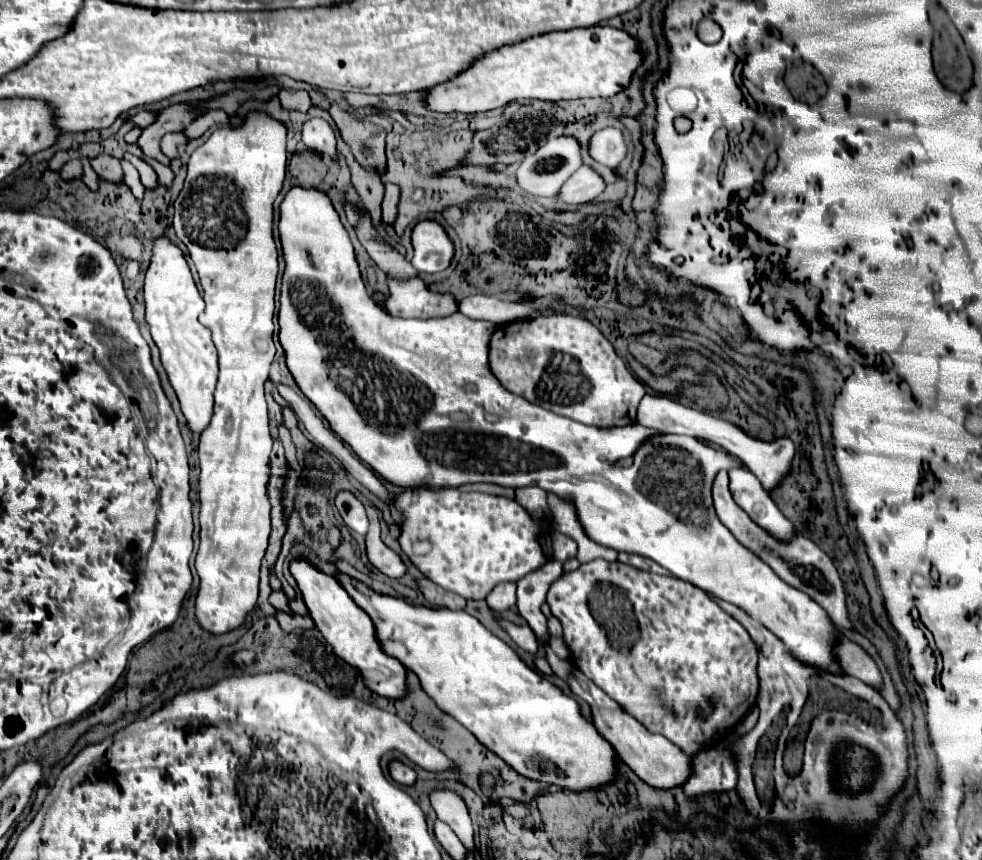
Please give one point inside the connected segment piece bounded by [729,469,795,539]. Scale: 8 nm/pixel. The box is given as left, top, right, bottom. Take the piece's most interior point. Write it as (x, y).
(749, 494)

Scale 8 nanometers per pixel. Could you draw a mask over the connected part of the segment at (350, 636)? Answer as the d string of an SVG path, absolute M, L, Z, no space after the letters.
M291 559L289 571L291 571L291 575L293 575L295 581L297 581L297 589L299 589L301 597L303 597L307 609L309 609L309 617L313 619L313 623L315 623L315 627L321 631L321 635L327 639L327 643L333 647L335 655L341 657L343 661L347 661L349 665L357 667L357 669L361 671L363 679L365 679L365 685L367 685L371 691L375 691L375 693L379 693L379 695L383 695L383 697L403 697L403 695L405 695L405 689L407 689L407 687L405 687L405 669L403 669L403 665L399 665L399 661L395 661L393 657L387 657L387 655L379 649L379 643L375 641L375 627L373 627L371 619L351 601L351 597L347 597L345 589L339 585L339 581L337 581L335 577L331 577L331 575L319 571L317 567L313 567L307 559Z

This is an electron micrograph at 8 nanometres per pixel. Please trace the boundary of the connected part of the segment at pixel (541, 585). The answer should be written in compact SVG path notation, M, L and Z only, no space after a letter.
M547 559L537 571L527 573L517 581L517 607L521 617L529 623L539 641L549 641L547 619L541 613L541 605L545 603L547 589L555 579L563 573L563 565L557 559Z

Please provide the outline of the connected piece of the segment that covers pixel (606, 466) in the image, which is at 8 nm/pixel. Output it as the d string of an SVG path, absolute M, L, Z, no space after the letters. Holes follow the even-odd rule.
M293 187L283 203L281 203L281 219L279 219L279 237L281 237L281 245L283 245L283 257L285 257L285 273L283 273L283 287L281 287L281 311L279 311L279 343L285 349L285 357L287 357L287 367L295 379L295 383L299 385L299 389L303 391L303 395L321 411L321 415L325 415L325 419L329 421L331 429L353 449L353 453L365 461L367 465L371 465L373 469L377 469L377 473L399 485L399 487L461 487L465 483L495 483L501 487L529 487L529 485L537 485L547 493L553 493L561 499L569 499L575 509L577 509L577 519L585 531L585 535L603 545L603 547L611 547L615 551L627 551L627 553L637 553L643 555L647 559L653 559L655 563L659 563L661 567L665 567L671 575L703 589L709 593L715 593L715 597L735 603L739 605L745 613L749 613L751 617L755 617L759 623L767 625L767 629L773 629L775 635L781 637L781 641L785 641L785 645L791 649L791 653L803 661L805 665L815 665L819 669L831 669L831 673L841 671L839 663L833 657L833 647L837 641L837 627L831 623L831 619L825 615L825 611L811 601L811 597L807 597L805 593L801 593L799 589L791 589L785 581L781 581L763 561L759 561L759 557L755 557L755 553L751 553L749 549L743 549L743 545L739 545L739 541L735 541L735 537L731 537L729 529L719 523L715 509L713 509L713 501L711 501L711 483L715 479L715 473L719 469L729 469L729 467L741 467L741 461L735 459L733 455L721 451L721 449L711 449L705 447L703 443L699 443L693 437L683 437L683 435L665 435L663 431L655 431L649 427L643 427L639 423L631 423L625 427L609 427L609 429L601 429L601 427L587 427L581 425L573 419L555 415L539 405L529 403L527 399L515 397L513 393L509 393L507 389L503 389L503 385L499 385L499 381L495 381L493 373L487 369L487 337L491 337L491 329L495 329L495 325L487 323L487 321L475 321L469 317L463 317L461 313L453 313L449 317L437 317L437 319L399 319L389 315L385 309L381 309L367 293L361 273L359 273L359 265L355 261L355 253L353 253L353 245L349 241L349 235L345 231L345 227L339 221L339 215L335 213L329 197L317 189L303 189L303 187ZM633 453L633 465L631 467L615 467L615 463L623 457L631 457Z

